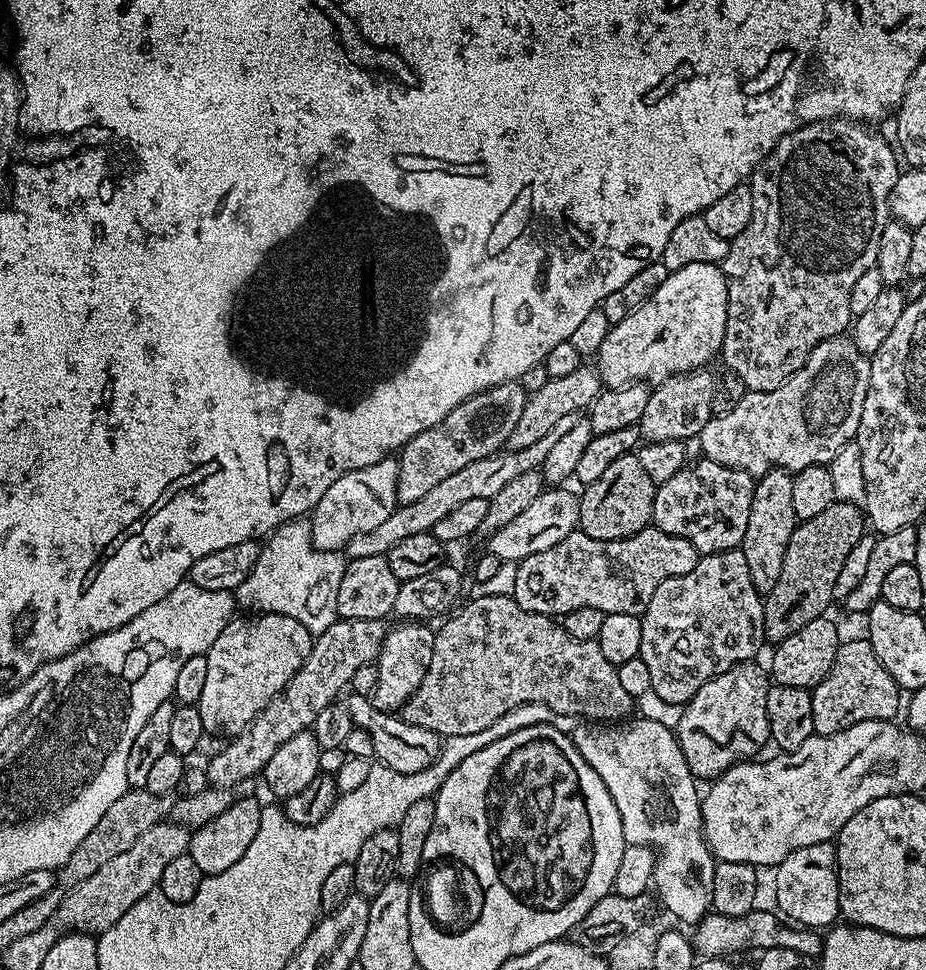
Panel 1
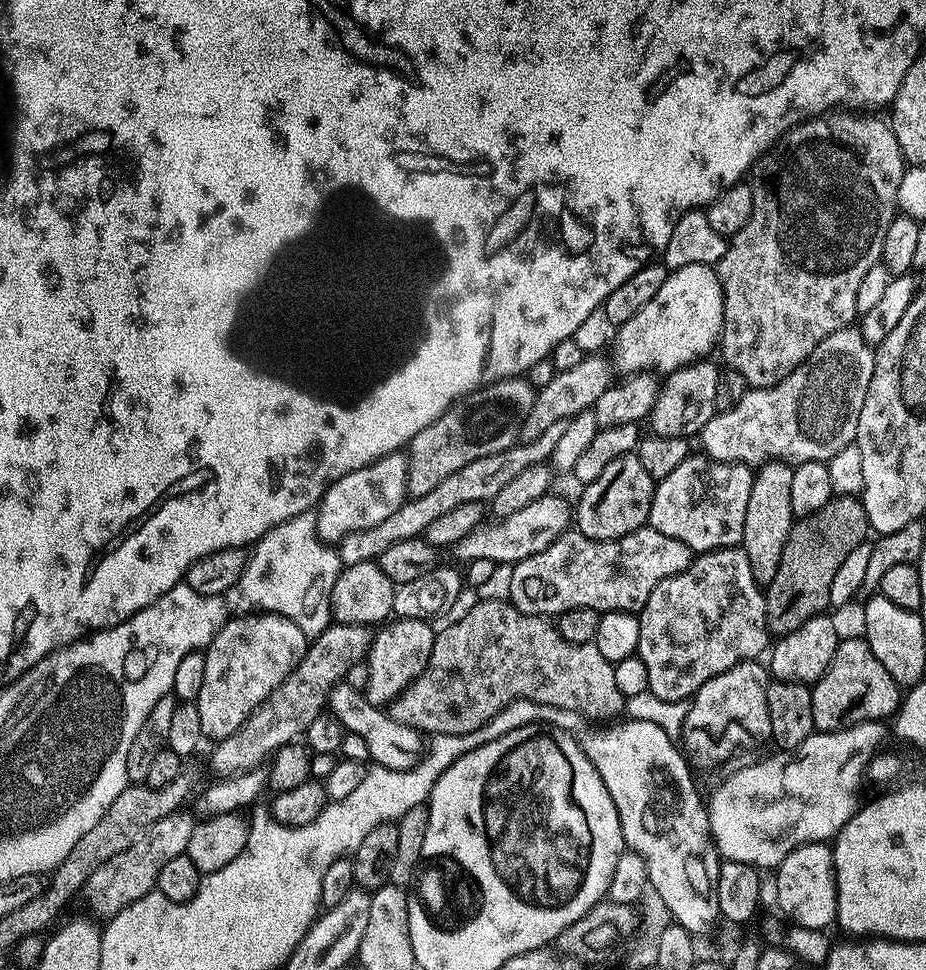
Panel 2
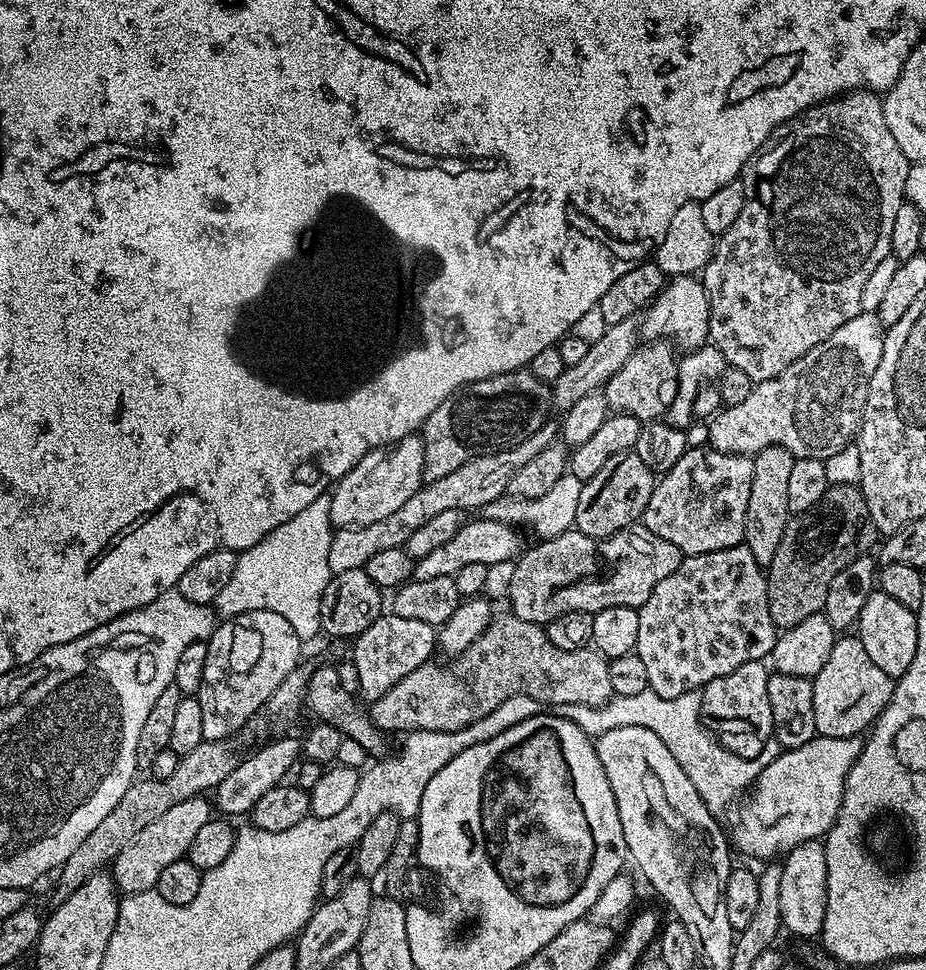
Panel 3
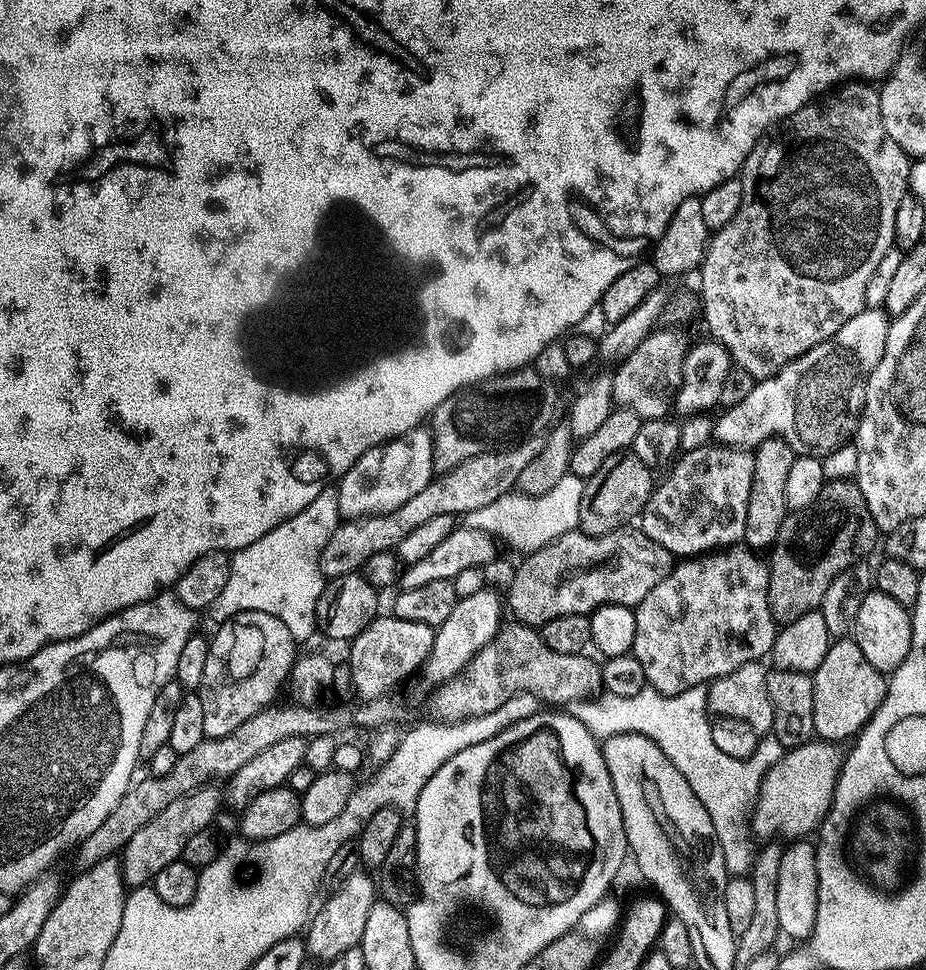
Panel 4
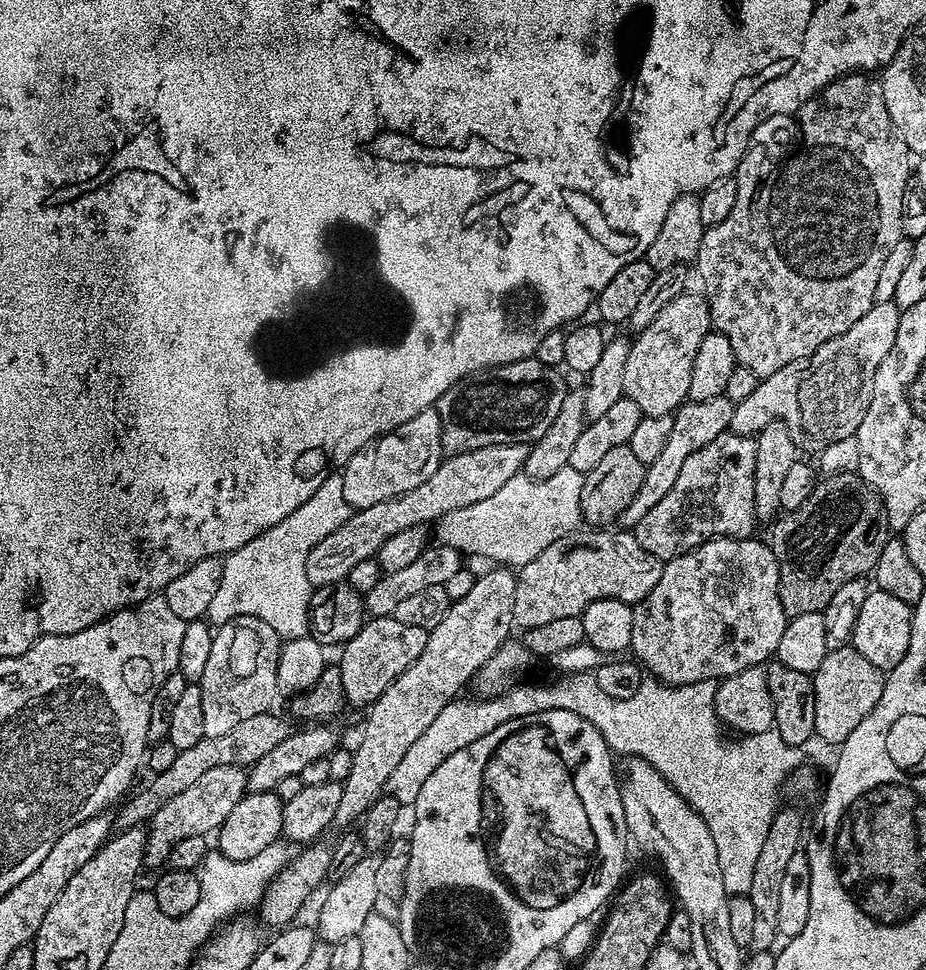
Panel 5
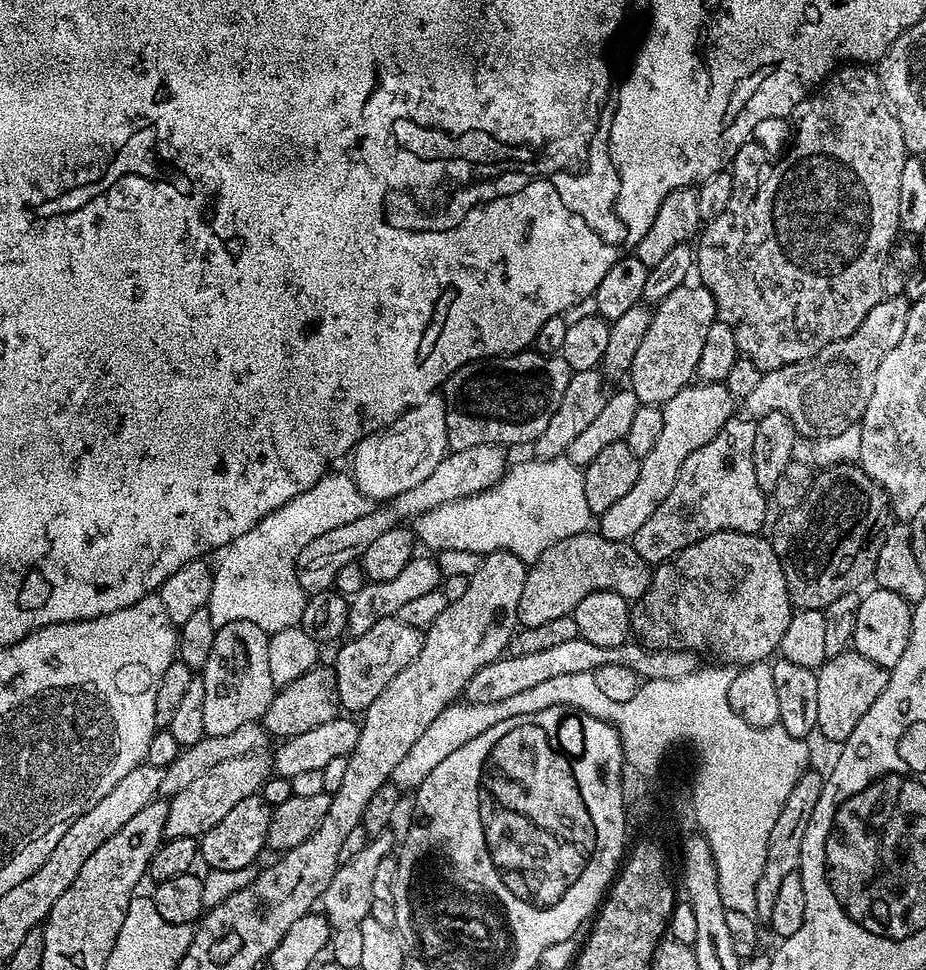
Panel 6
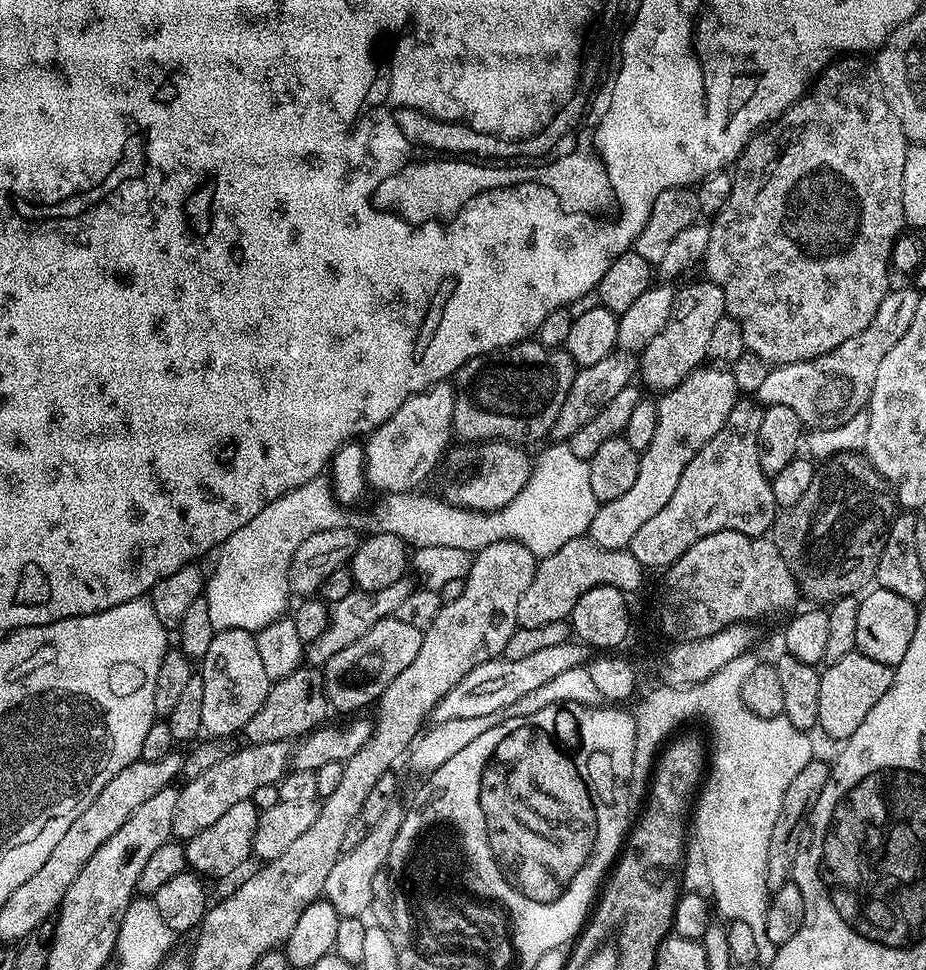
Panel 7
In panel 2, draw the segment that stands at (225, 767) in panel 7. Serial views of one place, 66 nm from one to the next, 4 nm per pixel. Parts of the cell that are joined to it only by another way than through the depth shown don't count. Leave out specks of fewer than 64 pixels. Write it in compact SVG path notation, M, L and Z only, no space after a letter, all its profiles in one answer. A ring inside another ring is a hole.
M188 810L170 814L154 822L154 826L150 826L146 834L137 838L134 846L122 850L122 854L114 854L110 862L98 866L98 870L94 870L94 874L90 877L86 889L86 896L88 895L95 910L104 914L104 917L111 918L126 910L130 902L138 902L138 898L153 892L162 866L187 853L190 834L194 834L194 826L197 822L197 817L192 817Z

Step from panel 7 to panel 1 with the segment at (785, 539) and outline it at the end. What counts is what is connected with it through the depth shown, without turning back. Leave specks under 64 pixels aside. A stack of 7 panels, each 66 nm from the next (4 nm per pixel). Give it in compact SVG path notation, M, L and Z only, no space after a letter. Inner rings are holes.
M841 500L826 506L815 518L797 523L794 534L790 534L790 546L786 546L786 558L782 558L782 574L778 574L774 590L763 597L765 641L781 644L790 634L829 611L827 608L834 603L834 582L838 582L838 573L858 538L865 534L865 513L857 505Z

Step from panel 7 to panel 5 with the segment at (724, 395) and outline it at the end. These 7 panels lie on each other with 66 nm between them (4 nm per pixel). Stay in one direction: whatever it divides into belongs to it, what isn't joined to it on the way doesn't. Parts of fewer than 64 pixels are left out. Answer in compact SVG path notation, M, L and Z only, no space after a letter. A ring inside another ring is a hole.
M722 395L705 400L688 400L672 413L674 426L670 429L670 438L667 439L662 454L658 458L654 458L652 464L645 467L642 490L638 490L638 494L634 494L634 500L630 502L630 506L626 506L626 510L622 510L619 523L625 529L635 529L636 524L642 522L642 518L646 518L647 512L654 506L658 506L658 502L662 502L665 494L674 487L674 481L678 479L678 474L681 472L686 458L690 458L690 454L702 450L702 446L710 446L710 442L714 442L714 438L718 438L718 434L731 429L733 407L734 405Z

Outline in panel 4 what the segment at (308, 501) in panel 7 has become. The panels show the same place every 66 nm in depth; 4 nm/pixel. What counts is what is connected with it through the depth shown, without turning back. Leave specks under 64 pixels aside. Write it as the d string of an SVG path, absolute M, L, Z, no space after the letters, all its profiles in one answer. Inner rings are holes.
M568 473L546 494L528 495L514 490L480 510L465 513L462 522L465 527L485 532L493 539L501 538L506 545L520 550L525 556L579 527L583 493L584 480ZM325 486L310 506L274 526L270 534L262 534L258 542L231 553L230 578L226 578L222 594L214 598L210 615L216 622L223 622L239 612L270 614L290 630L296 641L310 639L316 632L316 607L326 583L326 577L314 570L314 562L319 561L320 551L341 523L336 488Z

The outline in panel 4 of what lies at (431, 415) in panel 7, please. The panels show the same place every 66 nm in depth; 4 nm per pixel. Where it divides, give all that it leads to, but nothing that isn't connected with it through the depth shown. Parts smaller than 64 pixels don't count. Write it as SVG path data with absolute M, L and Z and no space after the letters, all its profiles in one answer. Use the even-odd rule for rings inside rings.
M424 426L412 428L403 438L389 440L386 444L374 445L370 450L366 450L366 454L362 454L362 458L358 458L358 462L354 462L354 466L350 466L350 470L346 470L344 476L339 477L336 497L341 517L373 516L402 506L402 502L414 498L414 494L419 494L432 480L434 475L433 462L432 433Z

